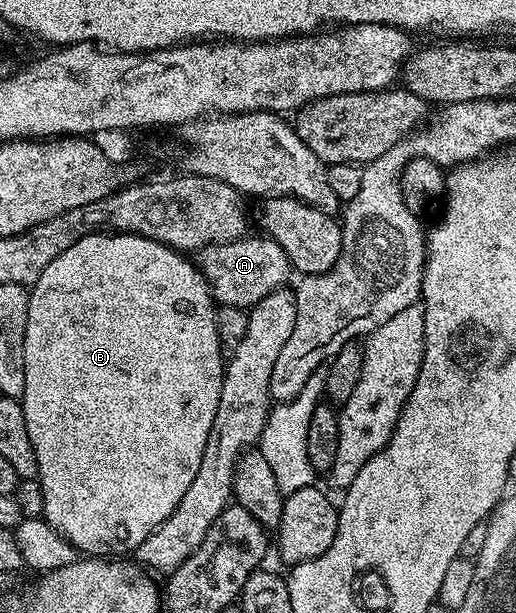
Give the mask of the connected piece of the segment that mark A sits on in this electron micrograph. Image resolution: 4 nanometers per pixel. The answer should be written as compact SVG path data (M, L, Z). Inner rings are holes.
M246 235L240 241L219 243L203 247L195 257L195 264L209 284L209 291L218 306L230 305L246 311L252 309L259 299L271 295L276 289L286 288L285 281L291 274L291 266L283 247L271 238Z

